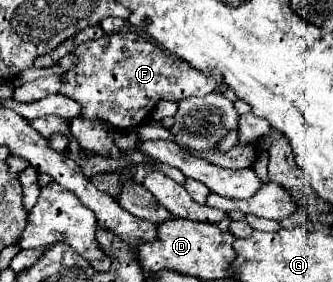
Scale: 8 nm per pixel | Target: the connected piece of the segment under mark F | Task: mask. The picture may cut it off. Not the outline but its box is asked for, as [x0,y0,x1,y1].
[57,32,223,132]

